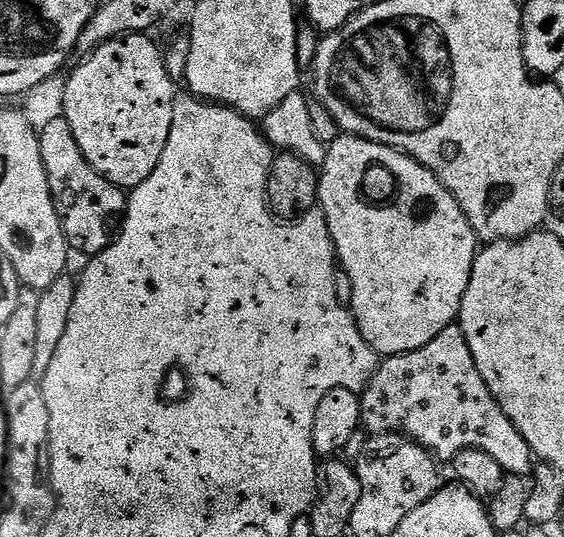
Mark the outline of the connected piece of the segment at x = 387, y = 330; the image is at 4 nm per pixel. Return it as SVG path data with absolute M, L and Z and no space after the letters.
M340 133L338 137L339 139L335 143L332 141L328 145L327 159L321 167L318 209L329 224L338 265L348 274L350 283L353 284L353 300L349 307L351 315L355 318L361 336L365 336L365 340L380 356L404 354L413 352L417 348L425 348L425 344L429 344L429 340L433 340L436 336L441 336L441 332L445 332L445 328L456 325L461 300L465 296L465 288L469 288L469 280L477 253L477 239L473 228L469 224L465 212L461 212L457 200L443 187L441 180L437 180L437 176L433 176L433 172L429 168L425 168L417 160L413 160L407 154L402 154L400 150L395 150L392 146L382 146L376 142L359 138L355 134Z

